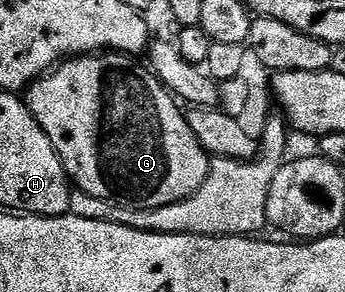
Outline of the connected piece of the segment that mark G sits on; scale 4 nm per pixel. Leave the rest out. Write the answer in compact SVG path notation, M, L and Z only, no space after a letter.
M103 50L101 53L71 57L59 62L49 73L35 79L25 92L24 102L30 108L32 117L36 117L40 129L44 129L48 141L52 141L67 175L70 177L71 184L77 190L91 194L92 197L113 200L117 204L135 207L137 210L154 210L157 207L182 202L196 194L209 175L212 159L200 145L200 141L196 141L196 133L192 133L186 115L184 111L181 111L183 108L180 106L179 100L166 90L166 86L155 77L154 72L150 70L145 62L138 62L142 61L139 61L133 55L124 55L121 51Z

